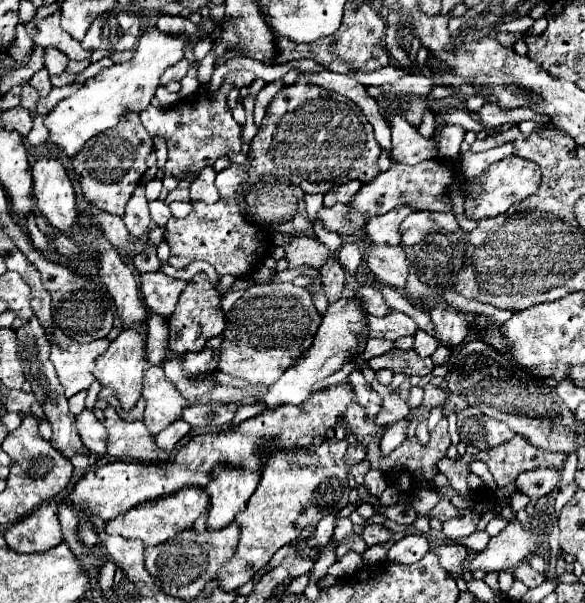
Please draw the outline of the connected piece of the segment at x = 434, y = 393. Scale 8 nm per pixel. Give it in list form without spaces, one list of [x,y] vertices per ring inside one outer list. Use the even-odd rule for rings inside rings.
[[[428,384],[425,387],[425,402],[431,403],[431,408],[435,408],[438,405],[443,405],[444,402],[448,401],[448,394],[446,394],[446,388],[434,387]],[[431,400],[431,401],[430,401]]]

